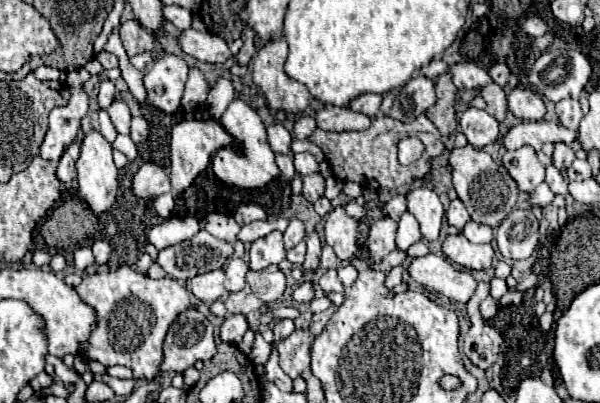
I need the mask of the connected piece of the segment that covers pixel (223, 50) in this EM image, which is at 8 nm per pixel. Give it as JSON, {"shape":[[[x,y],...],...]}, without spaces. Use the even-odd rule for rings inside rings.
{"shape":[[[188,29],[180,35],[180,47],[184,53],[192,55],[194,59],[202,63],[224,63],[232,57],[226,41],[218,35],[212,35],[208,31],[194,31]]]}

